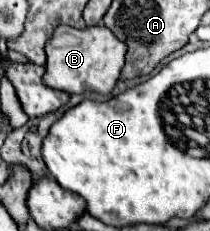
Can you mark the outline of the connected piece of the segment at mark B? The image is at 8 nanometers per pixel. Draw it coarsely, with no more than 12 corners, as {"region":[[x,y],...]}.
{"region":[[61,24],[43,80],[109,94],[127,46],[103,24]]}

